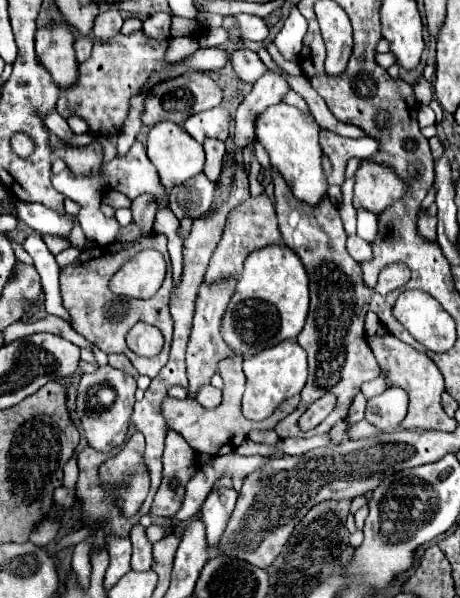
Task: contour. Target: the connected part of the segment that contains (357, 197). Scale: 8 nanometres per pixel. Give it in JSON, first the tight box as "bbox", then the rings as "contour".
{"bbox":[354,158,408,214],"contour":[[[362,158],[358,170],[354,172],[354,206],[366,208],[380,214],[392,200],[408,194],[408,184],[400,182],[400,176],[384,164],[372,164],[372,160]]]}

